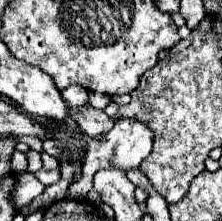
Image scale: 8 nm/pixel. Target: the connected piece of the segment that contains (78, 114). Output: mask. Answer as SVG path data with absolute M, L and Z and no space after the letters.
M82 105L82 107L68 107L70 109L70 119L74 119L80 127L82 133L86 133L88 137L98 137L102 133L106 133L108 129L112 129L114 121L110 121L110 117L94 107Z

